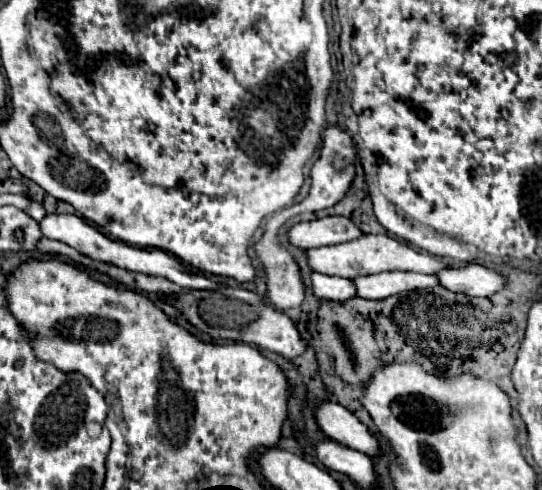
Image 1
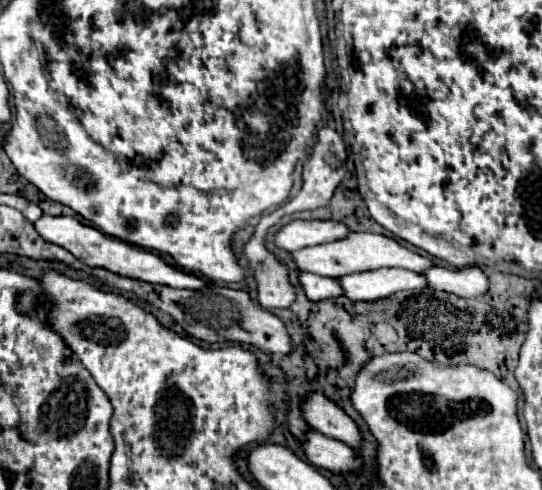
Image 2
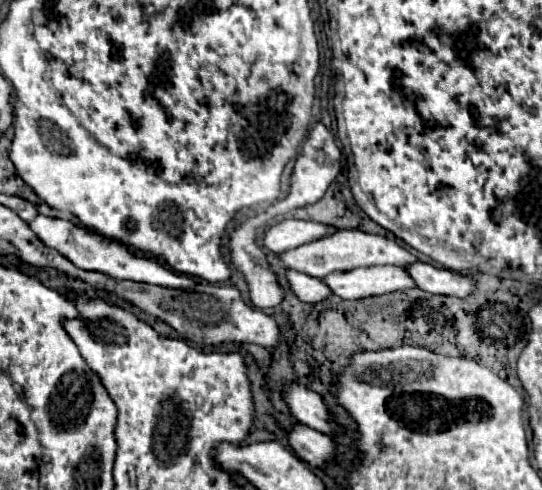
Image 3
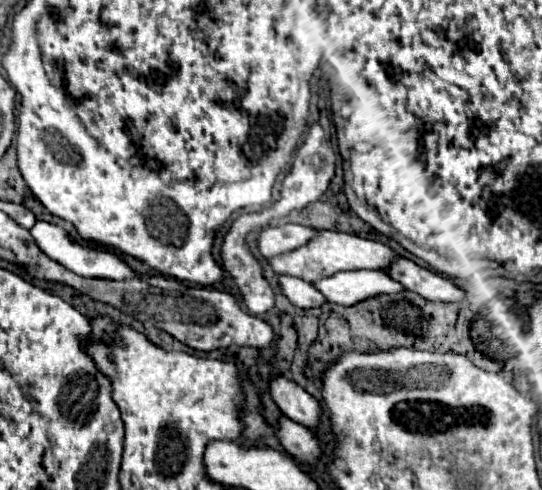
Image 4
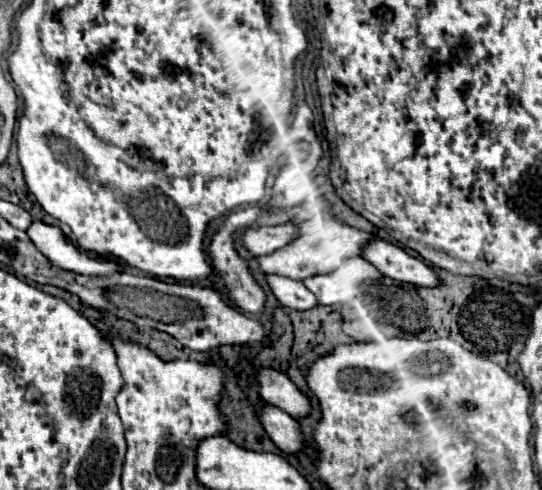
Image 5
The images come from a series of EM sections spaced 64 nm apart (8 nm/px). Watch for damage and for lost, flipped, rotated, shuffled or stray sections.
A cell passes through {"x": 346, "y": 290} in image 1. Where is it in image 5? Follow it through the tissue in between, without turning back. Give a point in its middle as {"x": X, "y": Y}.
{"x": 290, "y": 294}

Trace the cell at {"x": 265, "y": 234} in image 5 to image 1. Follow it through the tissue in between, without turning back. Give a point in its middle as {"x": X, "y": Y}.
{"x": 325, "y": 232}

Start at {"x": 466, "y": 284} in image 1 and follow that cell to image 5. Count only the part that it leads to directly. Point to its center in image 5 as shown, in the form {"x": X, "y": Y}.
{"x": 393, "y": 261}

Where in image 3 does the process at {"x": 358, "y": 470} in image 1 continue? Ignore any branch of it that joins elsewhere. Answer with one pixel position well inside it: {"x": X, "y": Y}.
{"x": 315, "y": 448}

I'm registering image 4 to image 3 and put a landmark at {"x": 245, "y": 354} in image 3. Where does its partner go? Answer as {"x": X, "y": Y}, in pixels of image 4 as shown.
{"x": 248, "y": 360}

